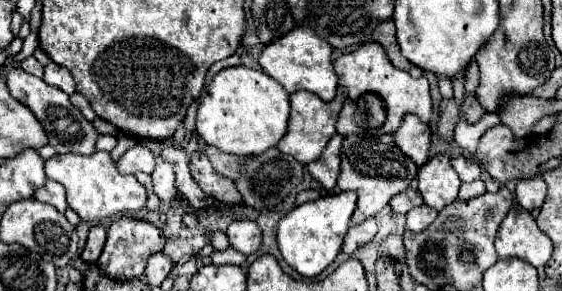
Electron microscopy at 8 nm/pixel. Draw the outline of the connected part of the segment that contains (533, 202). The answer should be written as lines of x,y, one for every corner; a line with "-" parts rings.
529,178
529,180
519,180
517,190
515,190
515,200
525,208
541,208
545,202
545,182
541,178

